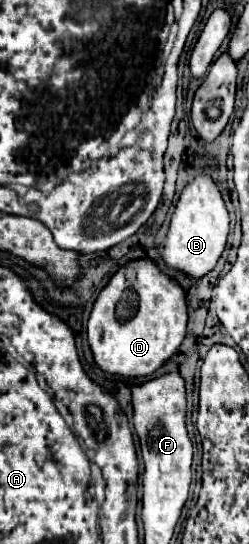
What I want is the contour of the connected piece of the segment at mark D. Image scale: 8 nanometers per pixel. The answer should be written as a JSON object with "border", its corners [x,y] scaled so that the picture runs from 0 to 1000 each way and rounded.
{"border":[[[558,476],[486,491],[398,539],[349,594],[349,627],[406,682],[558,697],[622,686],[679,664],[743,623],[743,601],[743,535],[687,509],[655,506],[631,483]]]}

